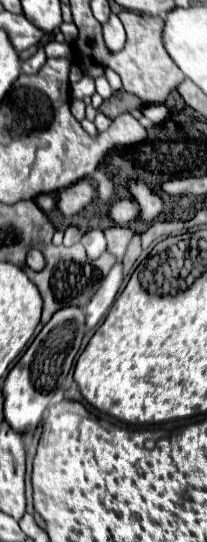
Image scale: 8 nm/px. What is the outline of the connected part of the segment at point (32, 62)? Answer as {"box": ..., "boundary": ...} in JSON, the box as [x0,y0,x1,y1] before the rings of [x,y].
{"box":[22,48,46,74],"boundary":[[[40,48],[34,56],[30,56],[26,62],[22,62],[22,70],[24,70],[26,74],[36,74],[36,72],[42,68],[44,62],[46,62],[46,56],[44,56],[44,50]]]}

